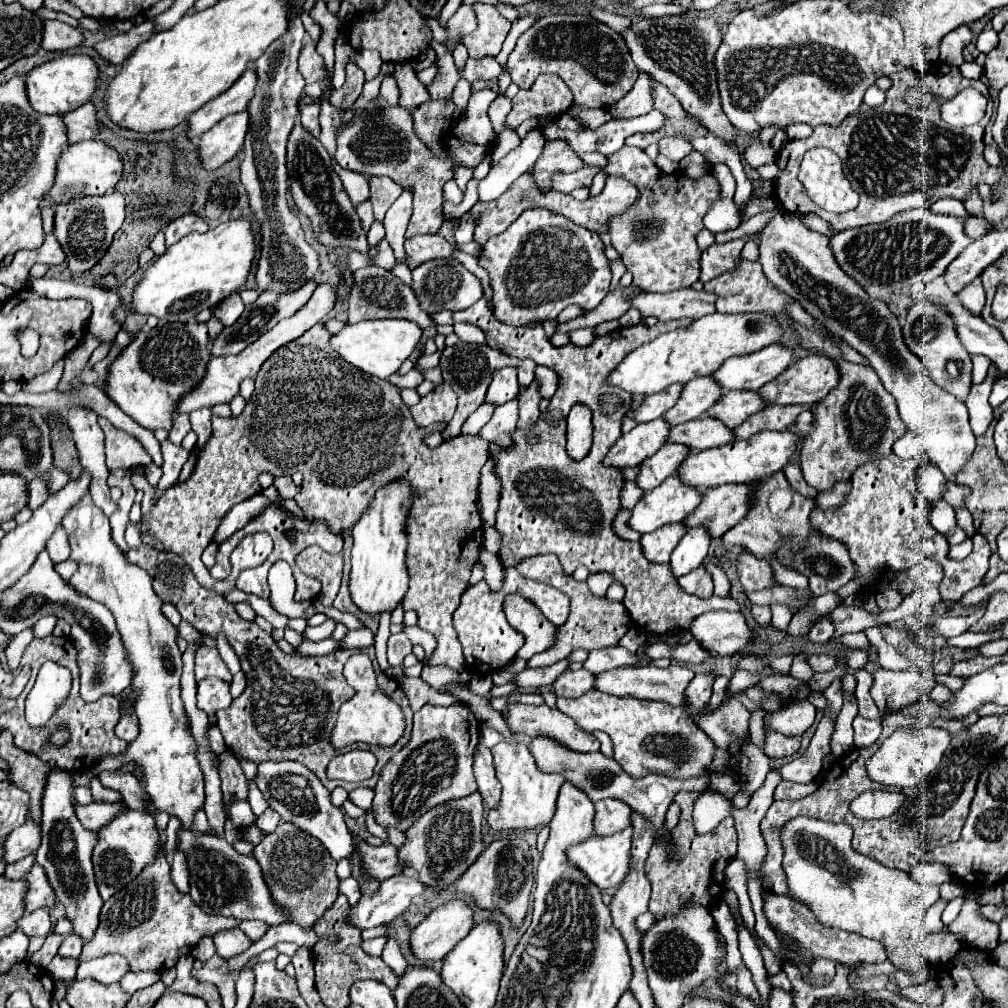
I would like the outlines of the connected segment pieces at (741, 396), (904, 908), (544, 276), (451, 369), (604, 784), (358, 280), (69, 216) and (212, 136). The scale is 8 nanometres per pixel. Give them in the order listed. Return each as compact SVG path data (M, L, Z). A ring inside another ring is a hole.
M737 390L737 392L725 392L707 412L705 416L721 420L725 426L735 428L749 414L755 414L761 410L761 398L757 398L757 392L747 392L747 390Z
M795 818L785 824L781 836L785 846L783 868L789 888L795 898L813 910L819 922L829 928L879 940L897 970L915 976L923 974L927 960L917 950L919 938L915 936L915 928L923 922L925 912L939 900L939 886L921 886L913 882L907 872L889 870L873 858L857 854L851 848L853 830L849 824Z
M525 210L503 234L489 238L477 260L491 278L495 316L499 322L509 326L555 320L557 314L571 304L579 304L583 310L593 310L593 306L605 298L611 284L609 260L603 254L603 242L599 234L581 228L575 222L569 222L567 218L561 218L549 210Z
M457 342L455 346L451 348L445 348L443 350L443 356L441 356L441 372L443 372L443 380L449 382L459 398L459 406L457 406L457 412L453 416L453 420L447 424L447 428L441 432L443 436L459 436L461 434L461 426L465 424L465 420L469 418L471 412L475 412L483 402L485 402L485 392L491 384L491 378L493 378L493 372L503 368L503 366L517 366L518 368L518 383L519 386L529 386L535 378L535 368L537 364L531 362L531 360L517 360L517 358L511 358L507 354L501 354L499 350L493 350L485 344L467 344L467 342Z
M535 738L529 744L529 750L533 752L535 762L537 762L537 766L541 766L541 770L567 776L567 780L573 782L577 788L581 788L593 802L603 800L603 798L617 798L617 800L625 802L633 812L643 814L643 818L651 822L651 828L655 832L653 842L663 840L667 844L667 840L671 840L671 836L669 836L671 830L665 828L665 814L667 814L667 808L669 808L673 796L679 790L701 790L701 788L707 788L707 784L709 784L707 776L673 780L673 778L665 778L659 774L647 774L645 778L633 778L613 758L607 758L601 752L577 754L577 752L565 750L563 746L557 746L557 742L549 742L549 738Z
M369 266L355 270L353 276L355 276L355 286L351 290L351 300L349 300L349 324L357 324L359 320L373 320L373 318L403 318L419 324L421 328L431 326L431 318L427 312L421 310L413 290L405 286L391 272L379 266Z
M113 192L113 194L105 194L101 198L81 198L81 202L69 202L69 206L57 206L55 208L55 236L67 256L67 268L75 274L75 272L85 272L89 268L93 268L101 258L103 254L107 252L107 248L111 246L113 242L113 234L121 228L123 224L123 218L125 218L125 202L123 202L123 196L119 192Z
M233 114L217 122L211 130L207 130L199 142L199 162L203 170L215 170L231 160L241 150L241 142L245 138L245 130L249 130L249 114Z

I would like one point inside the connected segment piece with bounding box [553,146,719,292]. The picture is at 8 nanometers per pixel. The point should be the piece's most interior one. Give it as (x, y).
(655, 238)

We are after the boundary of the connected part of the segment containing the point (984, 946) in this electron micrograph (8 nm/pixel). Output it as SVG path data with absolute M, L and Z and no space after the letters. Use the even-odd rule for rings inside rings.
M973 898L967 906L961 906L959 916L949 924L949 930L965 934L965 940L973 944L977 952L989 952L997 946L999 924L979 914L979 902Z

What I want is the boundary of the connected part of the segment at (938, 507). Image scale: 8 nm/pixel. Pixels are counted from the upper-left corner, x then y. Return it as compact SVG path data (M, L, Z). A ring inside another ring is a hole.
M937 500L937 502L933 502L931 504L931 508L929 508L929 520L931 520L931 524L933 524L933 528L937 530L937 532L947 532L947 530L951 530L953 526L957 526L957 522L955 522L955 512L953 512L953 508L945 502L945 500Z

